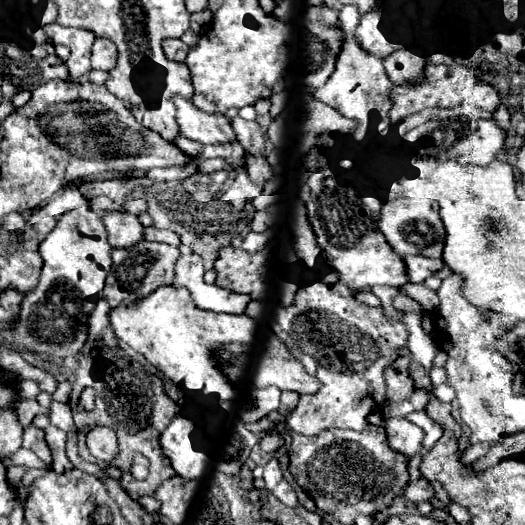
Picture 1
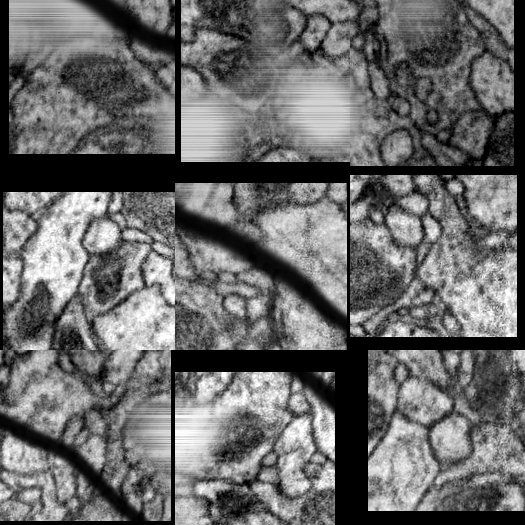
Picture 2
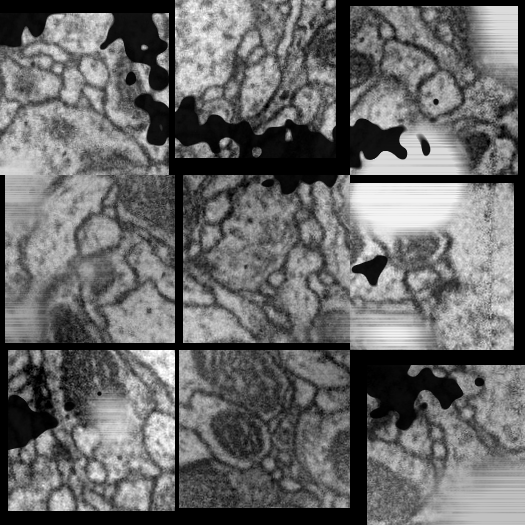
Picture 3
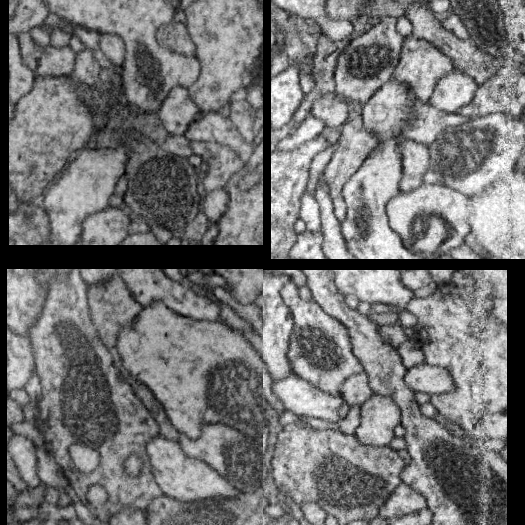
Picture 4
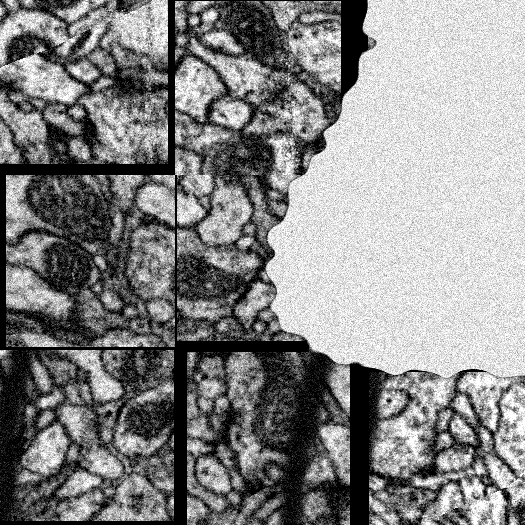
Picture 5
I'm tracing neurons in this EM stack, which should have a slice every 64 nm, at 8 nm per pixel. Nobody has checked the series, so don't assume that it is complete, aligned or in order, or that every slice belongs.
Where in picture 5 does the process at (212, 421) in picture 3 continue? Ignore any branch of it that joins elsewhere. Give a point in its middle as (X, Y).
(64, 264)

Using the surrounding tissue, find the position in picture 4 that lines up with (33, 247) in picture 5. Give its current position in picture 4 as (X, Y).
(216, 447)

